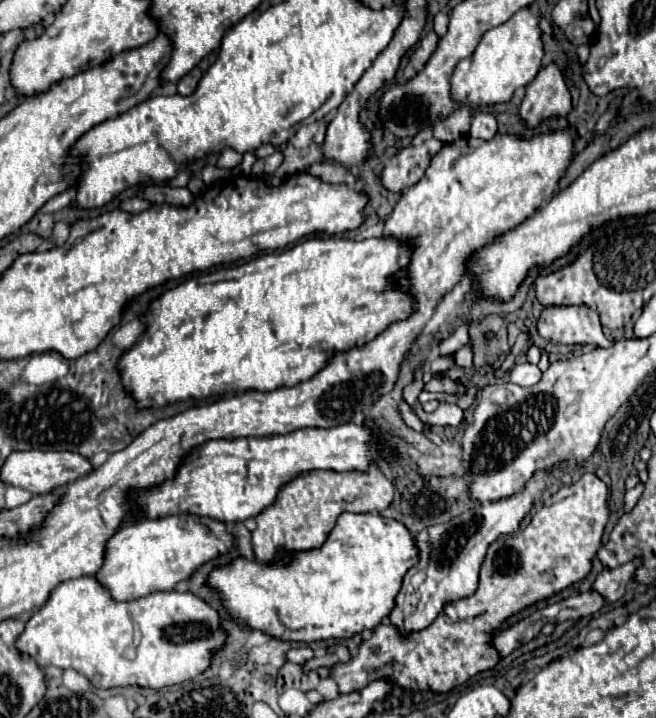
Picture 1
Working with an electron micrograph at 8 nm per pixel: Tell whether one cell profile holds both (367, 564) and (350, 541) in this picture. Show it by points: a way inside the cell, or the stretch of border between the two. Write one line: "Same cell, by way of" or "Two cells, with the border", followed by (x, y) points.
Same cell, by way of (366, 544)

